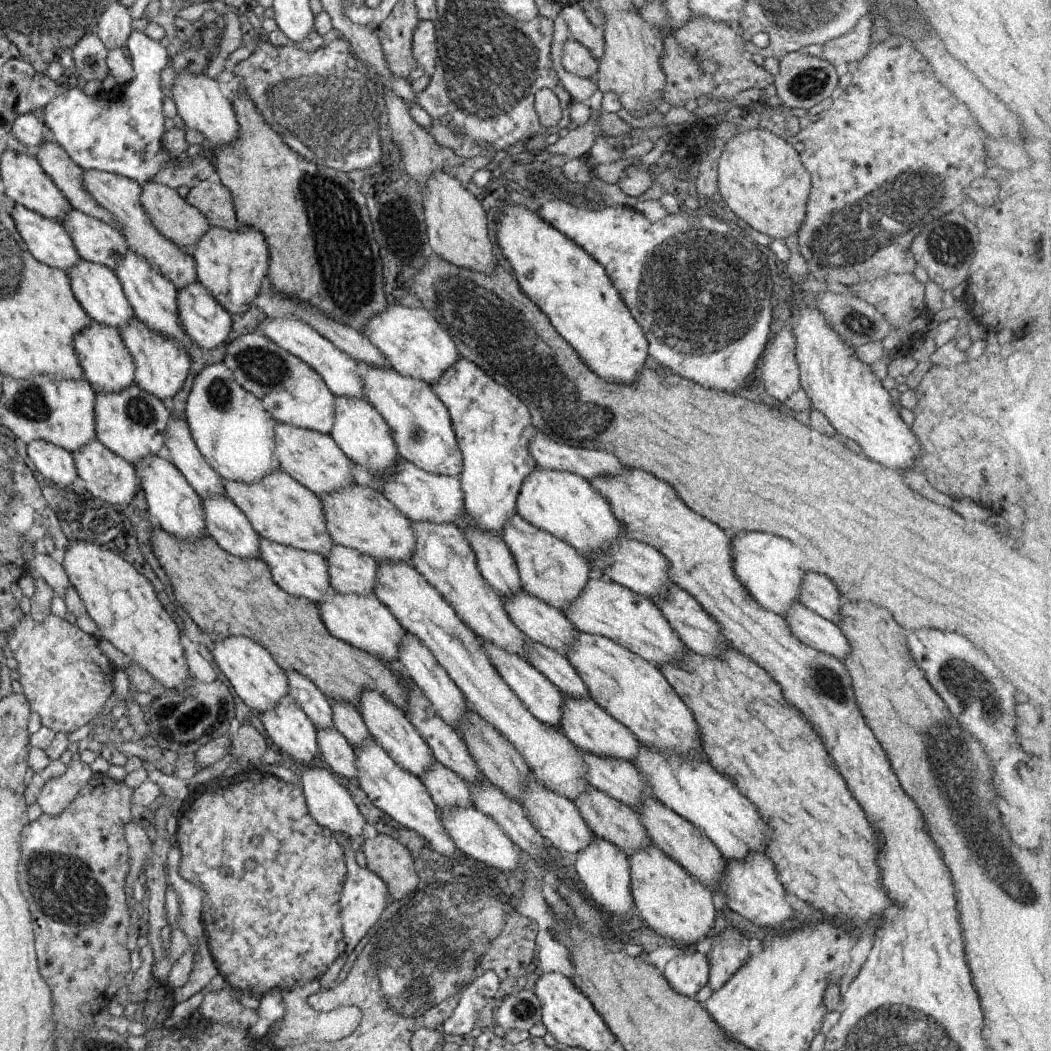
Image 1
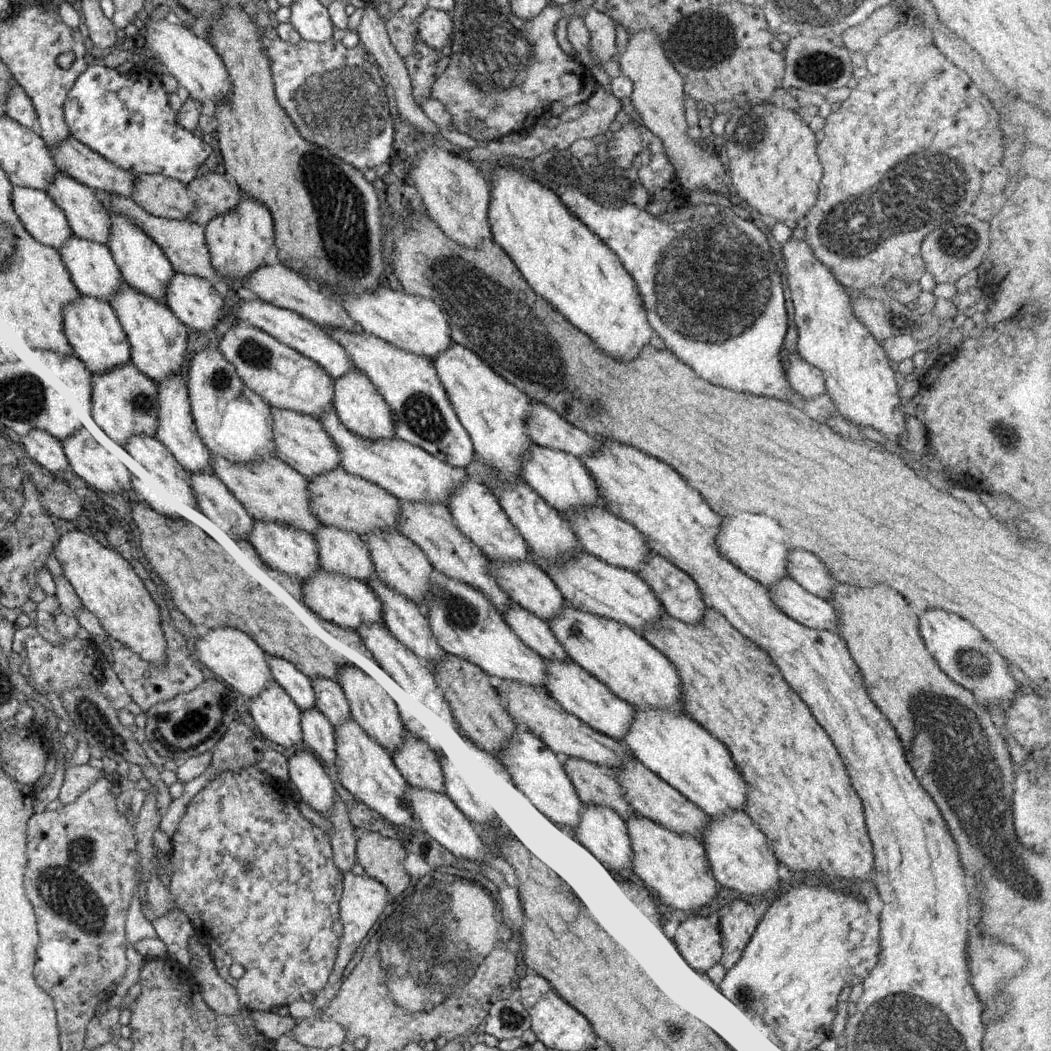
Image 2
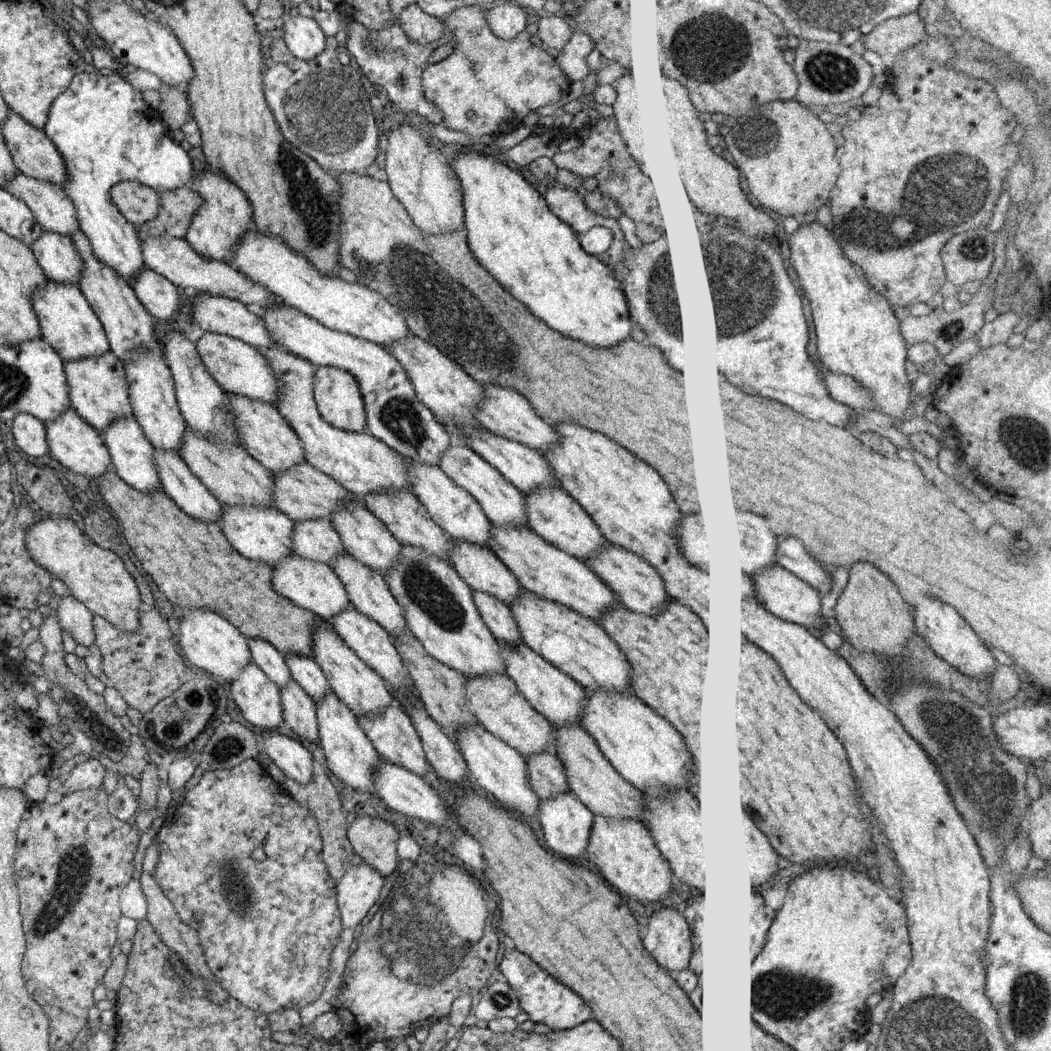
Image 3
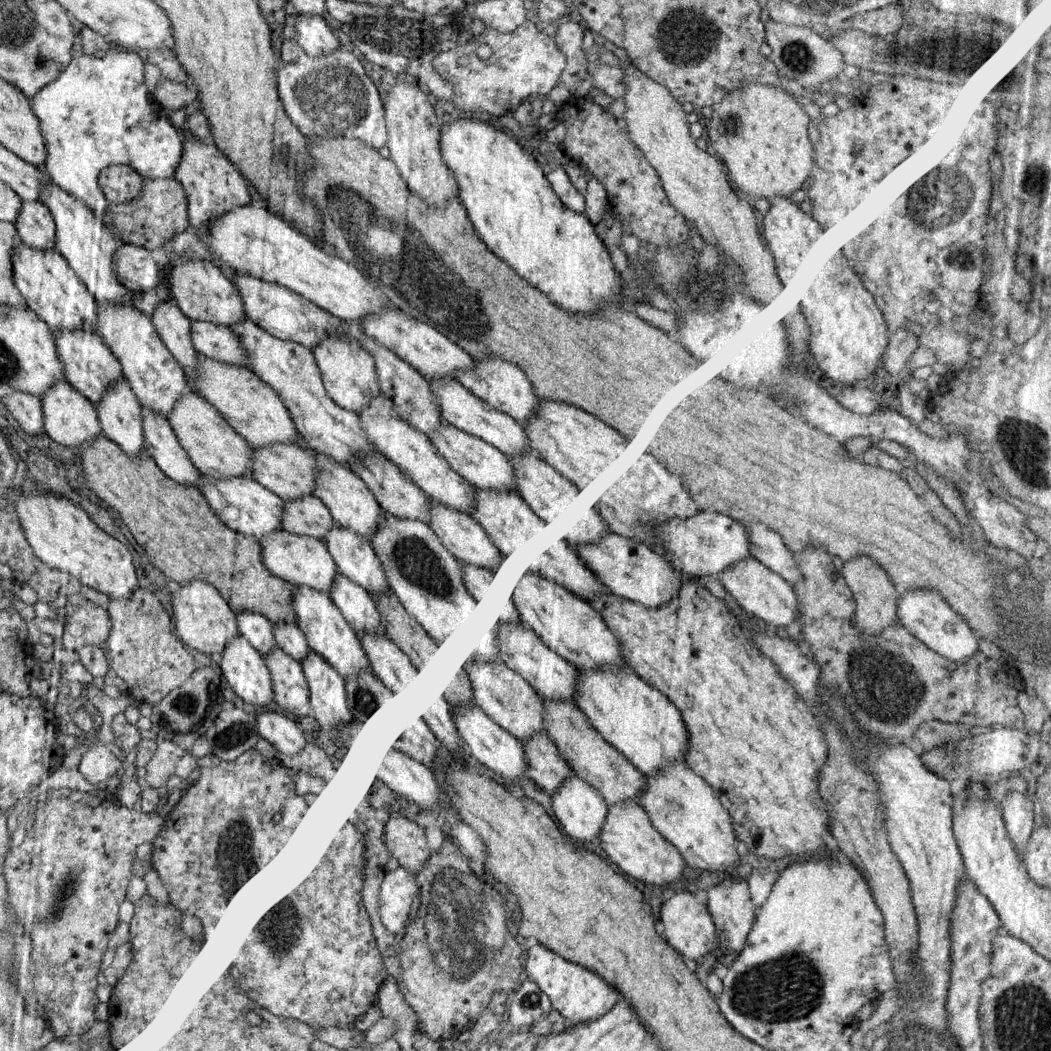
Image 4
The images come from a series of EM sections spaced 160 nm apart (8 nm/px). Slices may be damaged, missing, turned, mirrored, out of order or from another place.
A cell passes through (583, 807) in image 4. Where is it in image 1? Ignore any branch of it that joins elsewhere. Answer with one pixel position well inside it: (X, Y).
(604, 868)

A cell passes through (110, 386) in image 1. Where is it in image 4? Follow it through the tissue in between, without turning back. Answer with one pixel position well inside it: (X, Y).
(48, 284)

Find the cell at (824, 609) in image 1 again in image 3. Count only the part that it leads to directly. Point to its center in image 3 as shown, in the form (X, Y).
(791, 553)

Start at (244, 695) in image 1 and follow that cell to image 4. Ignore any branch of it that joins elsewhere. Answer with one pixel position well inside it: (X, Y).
(205, 620)

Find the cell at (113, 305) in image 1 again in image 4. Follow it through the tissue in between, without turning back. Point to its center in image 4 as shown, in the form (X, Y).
(36, 225)

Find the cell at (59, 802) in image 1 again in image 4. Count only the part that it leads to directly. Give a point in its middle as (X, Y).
(98, 764)

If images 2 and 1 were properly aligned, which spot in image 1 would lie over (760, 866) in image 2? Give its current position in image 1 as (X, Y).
(751, 876)

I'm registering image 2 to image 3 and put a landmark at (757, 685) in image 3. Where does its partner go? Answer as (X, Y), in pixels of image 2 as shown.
(752, 676)

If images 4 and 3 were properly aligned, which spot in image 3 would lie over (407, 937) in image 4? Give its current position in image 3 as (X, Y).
(373, 926)

